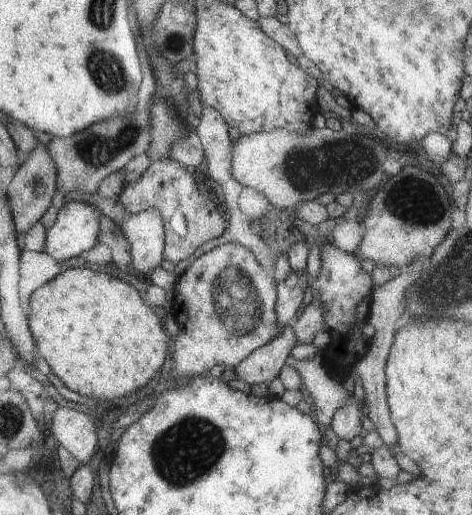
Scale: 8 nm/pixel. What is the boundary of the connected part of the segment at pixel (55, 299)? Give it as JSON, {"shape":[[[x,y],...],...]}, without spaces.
{"shape":[[[79,265],[67,268],[33,291],[30,295],[30,306],[32,312],[28,324],[37,352],[44,357],[52,373],[62,380],[67,389],[81,395],[111,402],[115,398],[133,394],[161,371],[172,348],[173,337],[169,320],[161,323],[153,308],[145,305],[133,285],[105,272],[93,271]]]}

